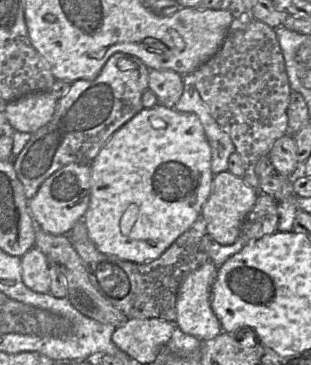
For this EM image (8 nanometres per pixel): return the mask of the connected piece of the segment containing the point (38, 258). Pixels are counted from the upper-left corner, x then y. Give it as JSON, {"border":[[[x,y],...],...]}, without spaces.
{"border":[[[36,246],[32,247],[21,257],[23,283],[34,292],[49,293],[49,265],[44,254]]]}

